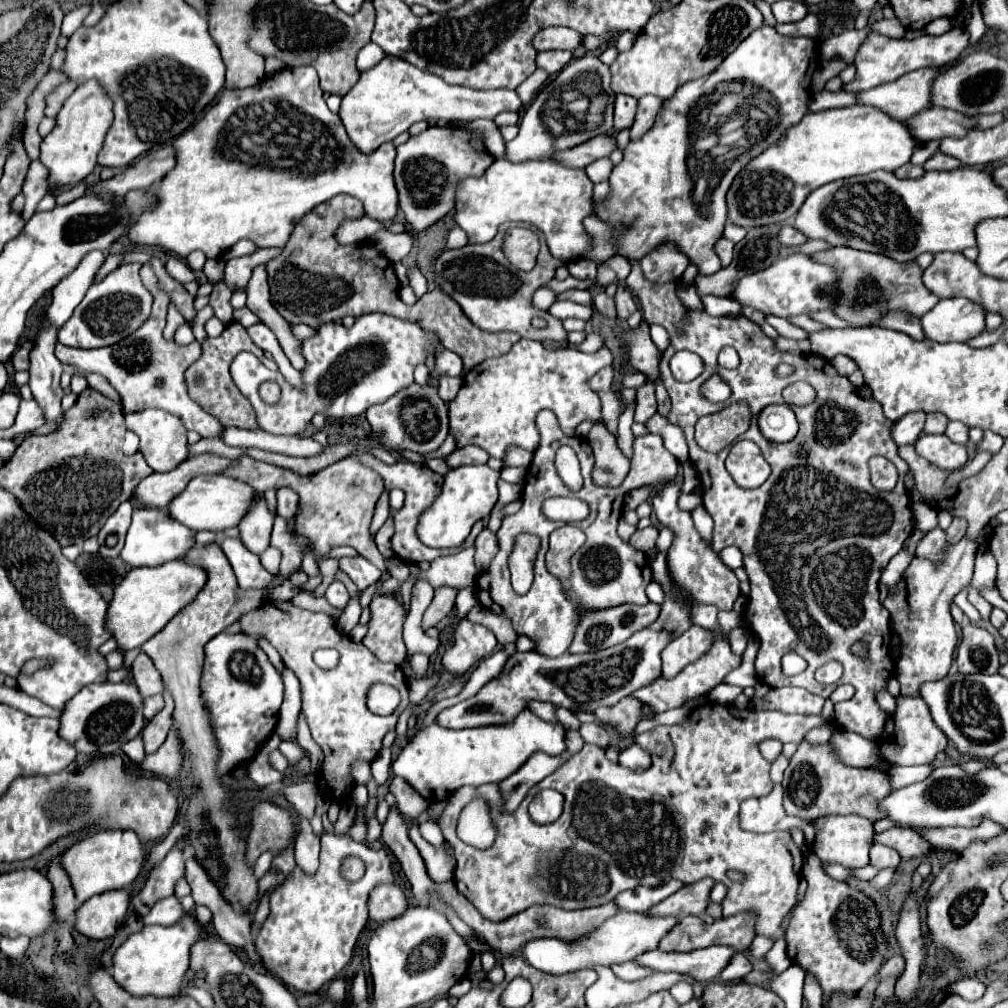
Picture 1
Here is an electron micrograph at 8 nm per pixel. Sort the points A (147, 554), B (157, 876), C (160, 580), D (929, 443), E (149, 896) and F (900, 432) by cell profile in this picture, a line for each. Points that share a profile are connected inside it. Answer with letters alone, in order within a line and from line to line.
A
B E
C
D
F

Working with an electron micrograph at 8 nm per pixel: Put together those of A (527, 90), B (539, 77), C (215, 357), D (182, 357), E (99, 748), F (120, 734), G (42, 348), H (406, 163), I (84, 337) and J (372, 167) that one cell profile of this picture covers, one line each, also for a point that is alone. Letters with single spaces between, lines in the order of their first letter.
A B
C
D
E F
G
H
I
J

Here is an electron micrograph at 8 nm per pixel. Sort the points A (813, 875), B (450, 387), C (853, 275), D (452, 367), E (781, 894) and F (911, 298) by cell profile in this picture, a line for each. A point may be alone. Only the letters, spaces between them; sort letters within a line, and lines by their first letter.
A
B
C F
D
E

